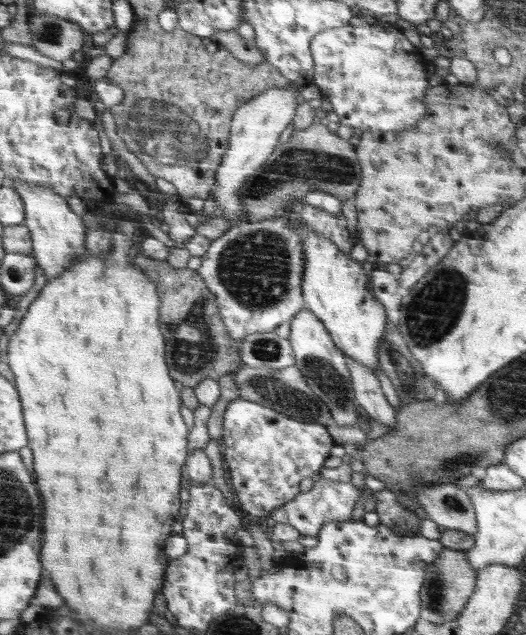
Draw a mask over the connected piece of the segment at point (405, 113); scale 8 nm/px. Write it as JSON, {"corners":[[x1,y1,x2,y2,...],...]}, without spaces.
{"corners":[[353,16,351,21,347,22,344,26,323,30,312,39,311,52,313,53,313,60,315,61,315,77,313,79,313,85,318,87,320,99,326,98,331,102,333,111,339,116,339,125,355,128,357,129,358,134,366,131,386,132,411,129,417,122,424,119,425,111,427,111,425,93,427,93,429,83,427,83,427,75,425,75,425,63,423,63,423,59,421,59,421,55,419,55,420,49,421,48,415,49,415,45,409,43,409,41,403,37,403,33,397,31,397,29,393,29,393,25,390,25,389,23,384,25,383,23,378,23,371,19]]}

